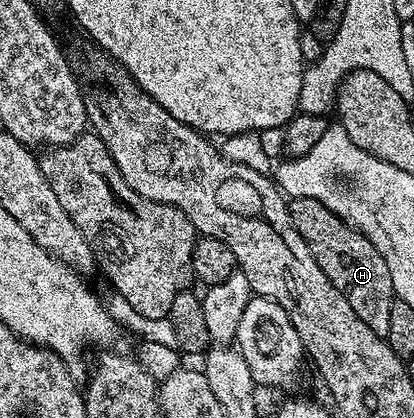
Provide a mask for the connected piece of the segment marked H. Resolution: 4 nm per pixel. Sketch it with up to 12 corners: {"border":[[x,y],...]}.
{"border":[[313,198],[291,221],[357,318],[381,337],[395,291],[369,238]]}

